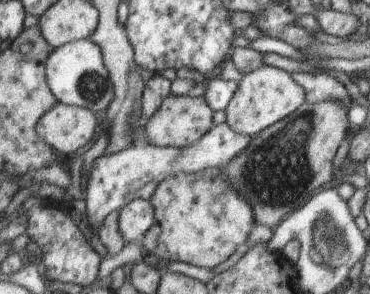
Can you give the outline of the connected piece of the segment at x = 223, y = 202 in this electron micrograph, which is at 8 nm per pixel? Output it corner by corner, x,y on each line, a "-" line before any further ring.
218,169
166,176
149,200
153,204
155,221
140,245
145,253
154,254
164,261
212,269
246,240
252,228
250,204
230,188
230,182
222,178

